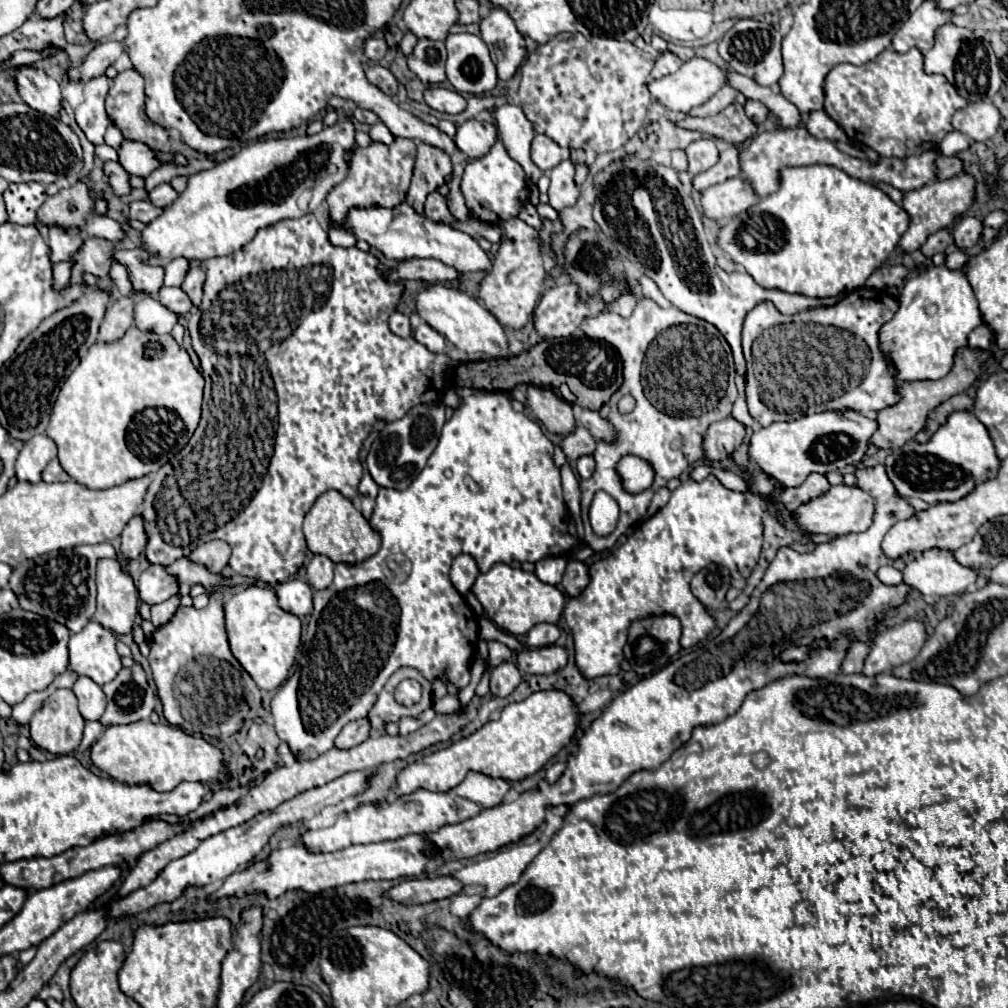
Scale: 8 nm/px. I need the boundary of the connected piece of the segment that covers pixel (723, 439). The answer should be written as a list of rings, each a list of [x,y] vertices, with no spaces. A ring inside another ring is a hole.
[[[732,416],[714,422],[710,424],[702,442],[704,458],[710,462],[722,462],[742,444],[742,440],[744,440],[744,426],[736,422]]]

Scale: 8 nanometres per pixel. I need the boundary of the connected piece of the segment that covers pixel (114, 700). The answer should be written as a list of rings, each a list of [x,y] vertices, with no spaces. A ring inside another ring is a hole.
[[[140,664],[122,668],[112,682],[104,684],[104,694],[108,698],[106,716],[100,718],[104,728],[148,720],[158,702],[156,684]]]

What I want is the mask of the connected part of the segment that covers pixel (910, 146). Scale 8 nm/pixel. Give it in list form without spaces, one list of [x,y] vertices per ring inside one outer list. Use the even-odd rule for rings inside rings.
[[[886,48],[880,56],[862,66],[838,64],[824,80],[824,112],[848,134],[852,142],[864,144],[876,150],[880,156],[908,158],[926,150],[936,150],[944,136],[954,130],[954,112],[966,106],[968,100],[964,100],[944,76],[924,72],[924,56],[918,48],[910,48],[904,54],[896,52],[894,48]]]

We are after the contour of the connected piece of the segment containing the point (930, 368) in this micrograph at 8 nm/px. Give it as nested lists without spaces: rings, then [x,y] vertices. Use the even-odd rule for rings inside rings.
[[[932,266],[922,274],[916,274],[906,280],[900,294],[900,308],[892,320],[880,328],[880,350],[884,352],[888,364],[896,372],[896,380],[938,380],[944,378],[952,368],[952,356],[956,348],[966,346],[968,334],[982,324],[976,296],[962,272],[948,270],[944,266]]]

